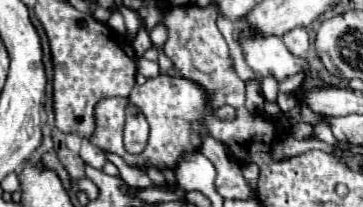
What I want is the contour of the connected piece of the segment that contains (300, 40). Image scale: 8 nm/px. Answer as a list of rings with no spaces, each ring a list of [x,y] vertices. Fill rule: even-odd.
[[[296,27],[296,29],[288,31],[286,35],[282,35],[282,41],[286,43],[286,47],[292,55],[302,55],[302,59],[308,57],[310,43],[308,33],[306,33],[304,27]]]

